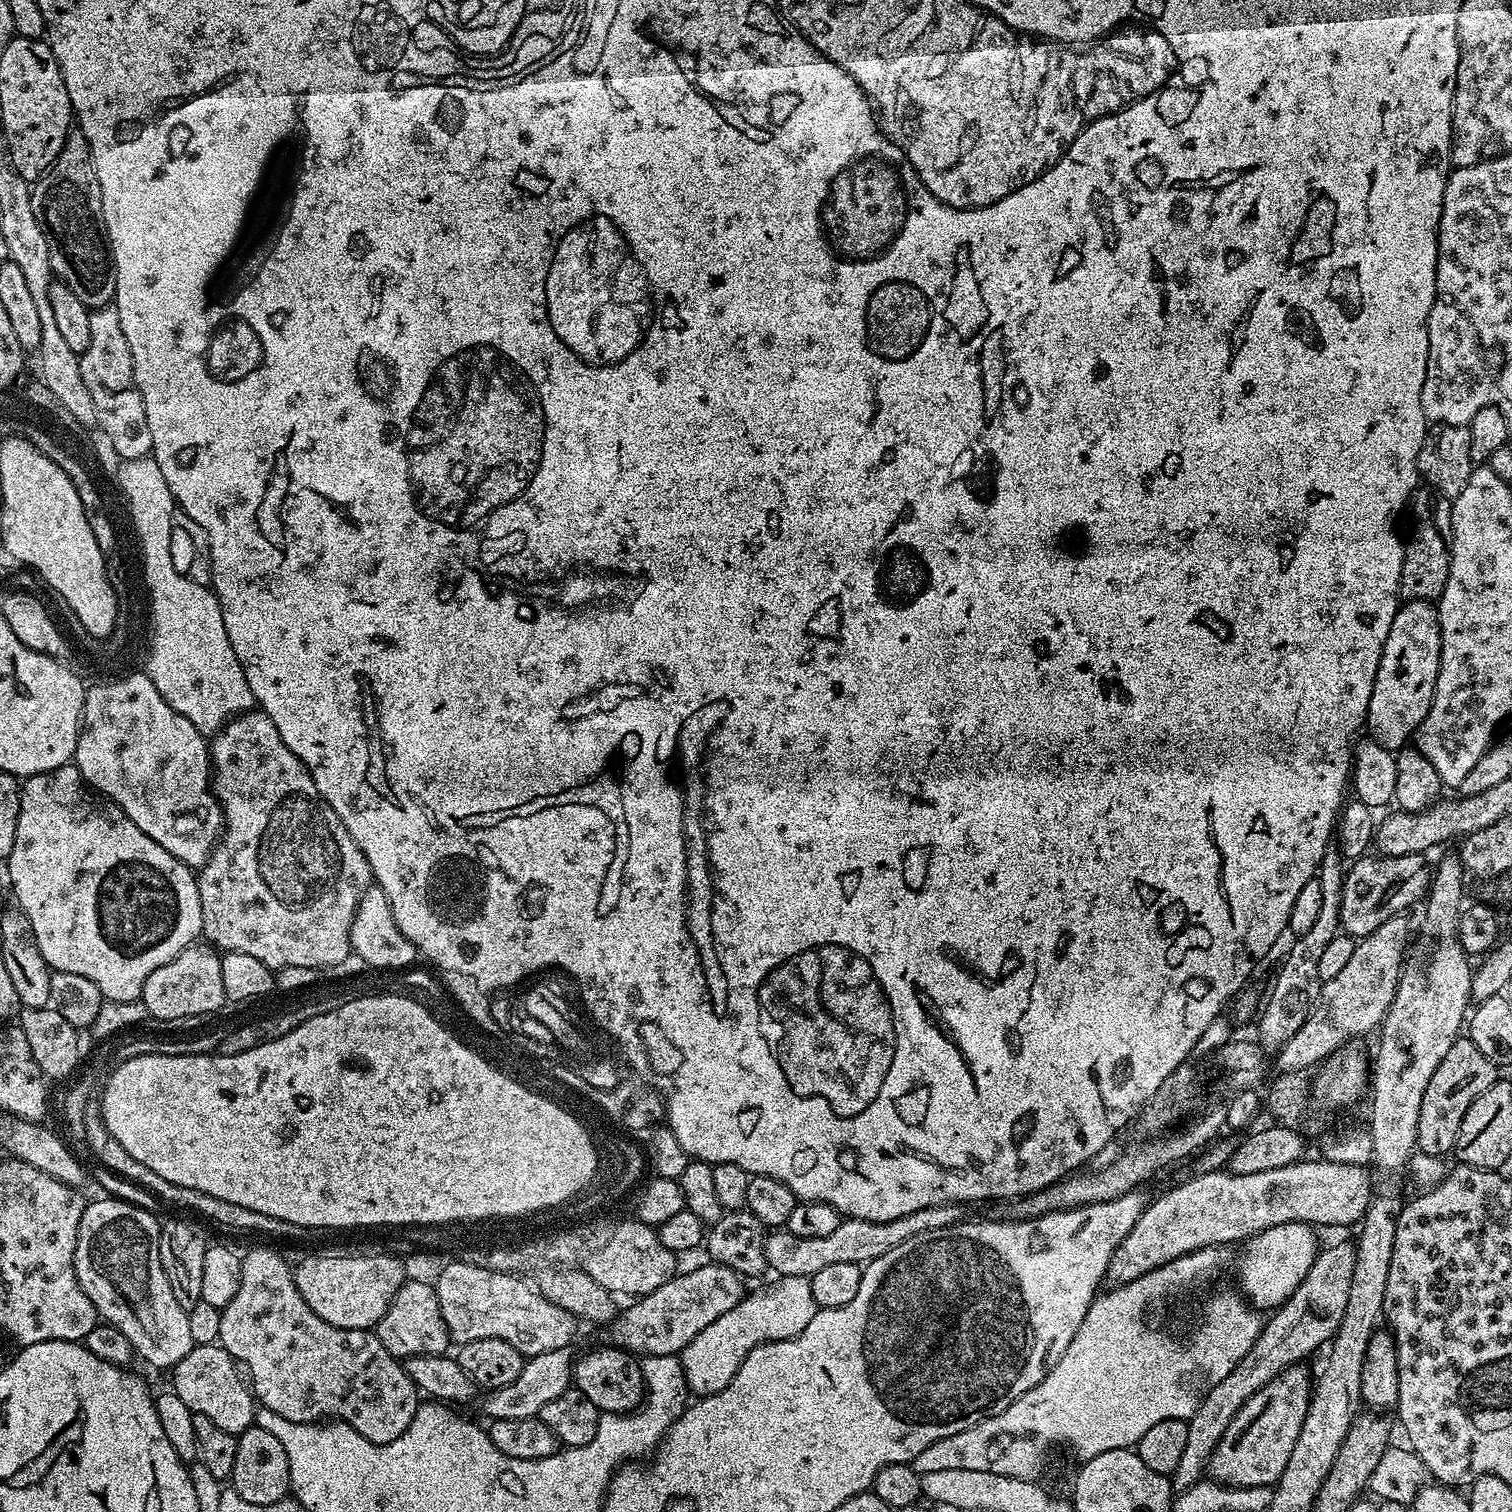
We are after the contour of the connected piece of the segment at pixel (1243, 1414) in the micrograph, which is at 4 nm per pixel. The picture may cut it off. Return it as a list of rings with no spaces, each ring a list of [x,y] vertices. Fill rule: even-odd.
[[[1293,1366],[1287,1368],[1286,1371],[1278,1373],[1276,1377],[1270,1382],[1266,1382],[1266,1386],[1262,1386],[1260,1390],[1254,1394],[1250,1394],[1236,1414],[1230,1418],[1230,1424],[1226,1426],[1226,1432],[1222,1434],[1222,1438],[1218,1442],[1216,1448],[1212,1452],[1212,1456],[1208,1459],[1206,1472],[1211,1479],[1215,1480],[1221,1486],[1230,1488],[1268,1488],[1275,1485],[1276,1481],[1280,1479],[1282,1470],[1286,1470],[1286,1462],[1290,1462],[1290,1450],[1294,1450],[1294,1442],[1298,1442],[1298,1434],[1302,1430],[1302,1422],[1306,1418],[1306,1410],[1308,1409],[1308,1401],[1310,1399],[1310,1376],[1308,1380],[1308,1372],[1302,1368],[1304,1366]]]

